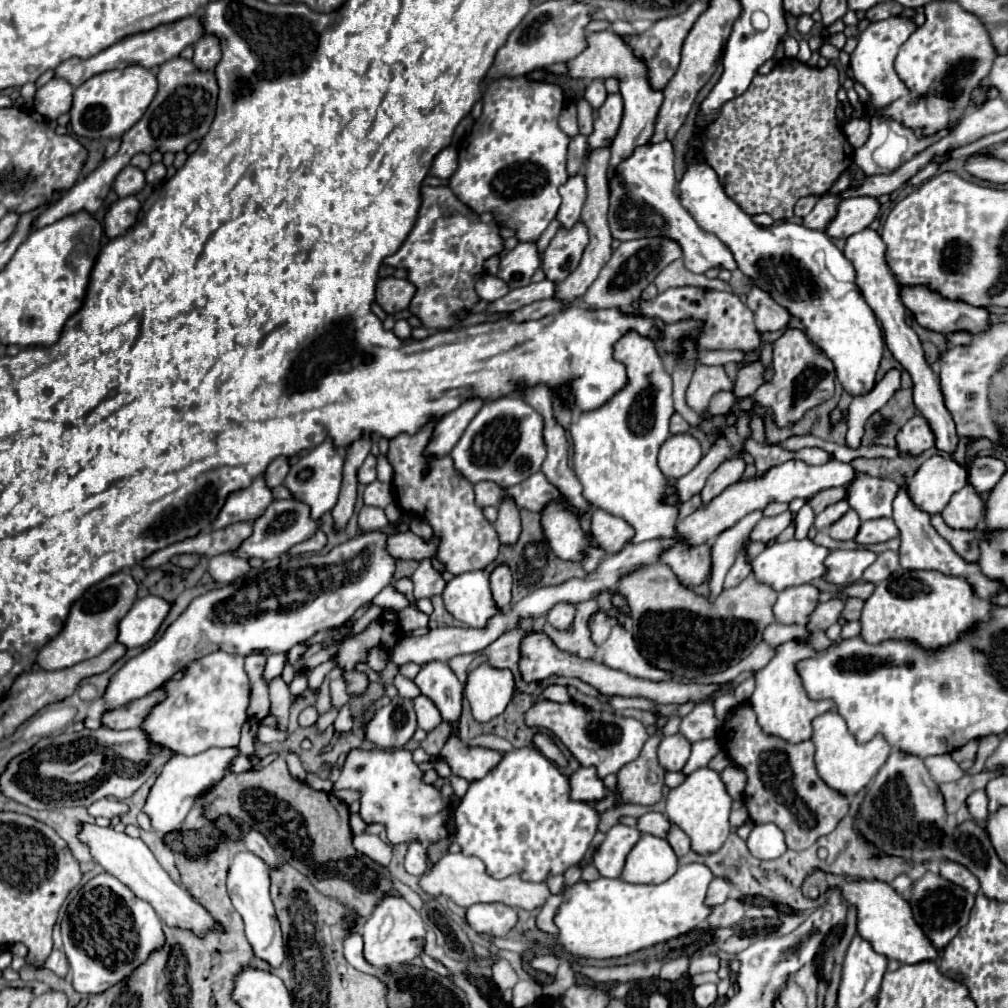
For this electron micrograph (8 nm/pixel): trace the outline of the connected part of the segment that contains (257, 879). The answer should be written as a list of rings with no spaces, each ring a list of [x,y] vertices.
[[[236,854],[234,862],[228,872],[228,894],[234,904],[234,908],[240,912],[244,924],[246,924],[246,938],[254,950],[254,954],[262,960],[266,960],[272,968],[282,962],[284,954],[284,940],[278,926],[278,918],[274,914],[274,906],[270,902],[270,870],[268,866],[254,854]]]

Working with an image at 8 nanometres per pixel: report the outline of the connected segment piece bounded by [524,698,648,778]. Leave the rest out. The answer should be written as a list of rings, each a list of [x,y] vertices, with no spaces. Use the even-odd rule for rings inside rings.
[[[538,700],[524,714],[524,724],[534,730],[544,730],[556,736],[570,754],[580,762],[580,766],[594,766],[598,778],[606,778],[608,774],[616,774],[624,764],[638,758],[644,742],[648,740],[648,732],[644,724],[636,718],[624,718],[614,712],[596,712],[588,710],[578,702],[552,702]]]

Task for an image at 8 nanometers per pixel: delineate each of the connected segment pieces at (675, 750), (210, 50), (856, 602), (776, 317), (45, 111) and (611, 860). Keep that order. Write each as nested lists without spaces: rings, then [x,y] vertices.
[[[682,734],[662,738],[658,746],[658,762],[666,772],[680,772],[690,758],[690,742]]]
[[[204,36],[194,44],[194,66],[202,72],[214,70],[220,62],[220,42],[214,36]]]
[[[848,598],[846,604],[844,604],[844,610],[842,610],[842,618],[844,620],[858,620],[860,618],[860,610],[864,606],[864,600],[860,598]]]
[[[752,288],[748,294],[748,308],[754,312],[756,318],[756,330],[760,334],[764,332],[778,332],[778,330],[786,330],[788,322],[790,322],[790,314],[786,308],[778,306],[770,294],[766,294],[764,290]]]
[[[52,78],[48,84],[38,88],[34,98],[34,110],[46,120],[56,120],[60,114],[68,112],[72,106],[74,88],[60,78]]]
[[[616,824],[606,832],[604,842],[598,846],[598,852],[594,854],[594,866],[600,870],[606,878],[620,878],[622,866],[626,862],[626,854],[634,848],[638,842],[640,832],[636,828]]]

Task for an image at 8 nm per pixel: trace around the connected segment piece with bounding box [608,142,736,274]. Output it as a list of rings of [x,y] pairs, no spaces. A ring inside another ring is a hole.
[[[660,142],[660,144],[646,144],[634,150],[630,158],[626,158],[618,166],[618,176],[610,182],[610,232],[612,238],[624,242],[624,240],[634,240],[634,238],[668,238],[676,240],[682,248],[682,260],[684,266],[694,272],[694,274],[704,274],[710,268],[722,268],[722,270],[736,270],[736,260],[728,252],[728,248],[716,238],[710,236],[708,232],[700,230],[696,220],[690,216],[690,212],[680,204],[680,198],[674,192],[676,188],[676,178],[674,178],[674,152],[670,142]]]

